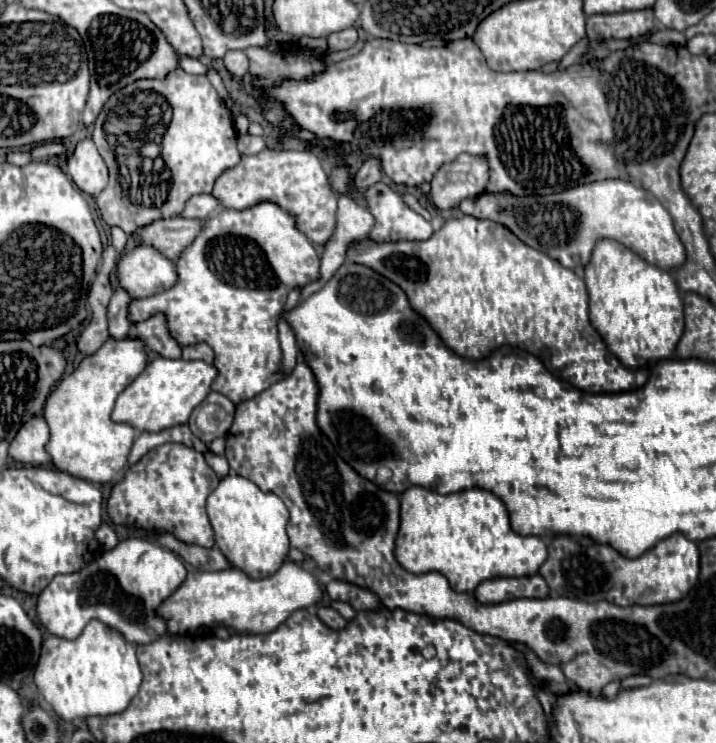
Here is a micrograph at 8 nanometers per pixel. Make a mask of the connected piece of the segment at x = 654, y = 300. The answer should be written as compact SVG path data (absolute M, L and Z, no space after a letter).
M602 238L586 264L584 280L590 294L592 326L624 366L640 368L672 356L684 330L684 314L680 290L670 272L648 264L624 244Z

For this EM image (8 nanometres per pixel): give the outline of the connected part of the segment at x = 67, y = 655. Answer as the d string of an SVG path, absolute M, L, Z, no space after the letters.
M92 620L76 640L64 640L58 636L44 640L34 682L40 696L62 720L86 720L90 716L124 712L140 688L142 672L134 646L126 642L120 632Z

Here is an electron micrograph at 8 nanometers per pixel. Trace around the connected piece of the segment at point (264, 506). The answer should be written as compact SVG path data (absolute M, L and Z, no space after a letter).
M230 472L208 496L206 510L218 548L232 562L232 566L240 568L250 578L272 576L286 562L290 550L286 524L290 516L284 502L276 494L262 492L252 480Z

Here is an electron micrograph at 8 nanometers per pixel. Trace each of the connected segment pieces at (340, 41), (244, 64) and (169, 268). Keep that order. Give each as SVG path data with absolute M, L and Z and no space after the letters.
M348 28L348 30L340 30L340 34L330 34L328 36L328 50L348 50L356 44L358 40L358 32L356 28Z
M232 50L224 56L224 66L226 66L228 74L232 76L232 80L240 82L244 78L244 74L248 72L248 58L242 50Z
M136 246L118 262L120 286L134 298L148 298L172 288L178 282L176 262L152 246Z

